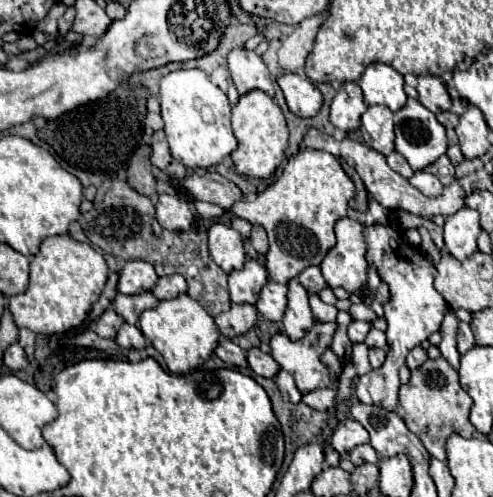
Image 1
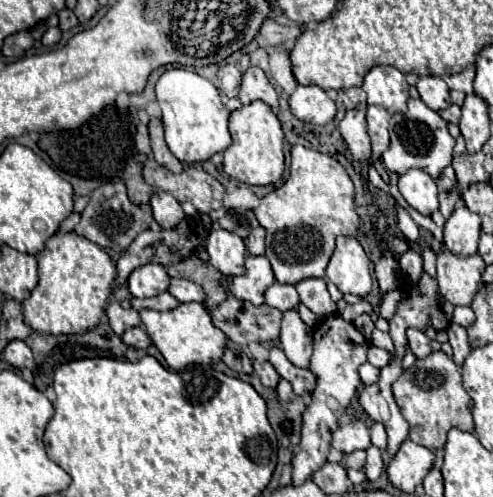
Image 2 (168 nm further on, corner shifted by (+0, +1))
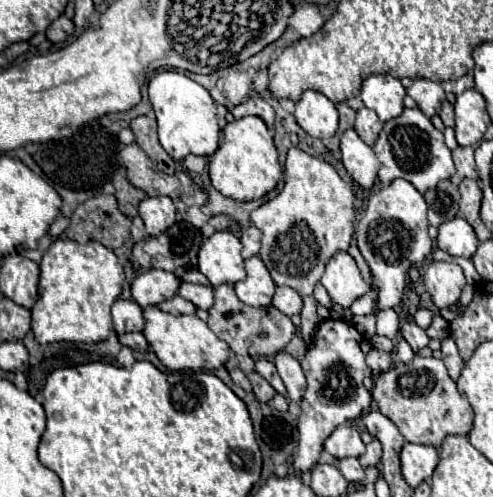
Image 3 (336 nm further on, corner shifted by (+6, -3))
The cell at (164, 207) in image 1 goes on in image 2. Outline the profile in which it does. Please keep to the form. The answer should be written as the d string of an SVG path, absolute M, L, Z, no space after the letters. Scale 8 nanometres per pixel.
M156 191L150 199L150 205L152 205L154 219L162 229L172 229L184 219L184 211L180 203L166 191Z

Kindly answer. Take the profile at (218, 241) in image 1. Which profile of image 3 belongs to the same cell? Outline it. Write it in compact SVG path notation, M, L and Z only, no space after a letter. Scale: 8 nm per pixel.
M218 231L202 243L200 253L198 253L198 269L200 269L200 273L204 273L208 277L212 287L218 287L222 283L238 283L246 277L244 259L242 259L240 251L242 251L242 243L234 233Z

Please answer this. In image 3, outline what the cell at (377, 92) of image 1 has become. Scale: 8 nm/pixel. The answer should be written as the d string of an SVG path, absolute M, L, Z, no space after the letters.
M370 75L364 79L362 91L360 91L364 105L376 111L382 123L402 113L404 95L406 95L406 89L402 87L400 79L392 75Z

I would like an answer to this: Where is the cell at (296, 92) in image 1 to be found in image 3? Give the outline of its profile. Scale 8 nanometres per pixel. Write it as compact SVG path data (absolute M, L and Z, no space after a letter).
M304 91L296 103L294 117L298 125L312 137L332 137L338 129L336 105L318 91Z

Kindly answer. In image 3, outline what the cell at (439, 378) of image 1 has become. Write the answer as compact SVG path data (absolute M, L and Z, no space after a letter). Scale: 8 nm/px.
M416 355L410 363L396 363L388 371L380 373L374 381L372 399L410 443L438 449L446 435L468 435L472 429L474 413L470 411L470 403L466 403L466 399L458 393L442 359L436 357Z

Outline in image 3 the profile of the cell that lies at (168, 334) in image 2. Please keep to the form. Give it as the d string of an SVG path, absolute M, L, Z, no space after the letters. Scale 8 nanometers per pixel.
M146 307L144 309L144 337L148 339L151 350L158 355L160 363L168 371L180 371L180 369L218 369L226 363L230 347L216 337L216 333L198 317L198 315L180 315L174 317L170 313L160 311L158 307Z

